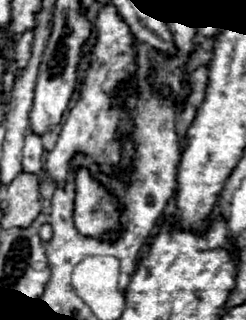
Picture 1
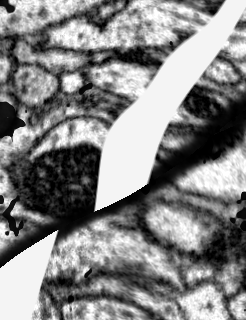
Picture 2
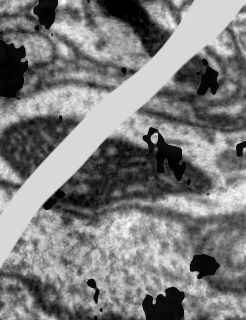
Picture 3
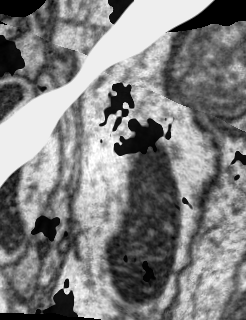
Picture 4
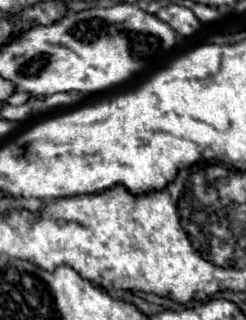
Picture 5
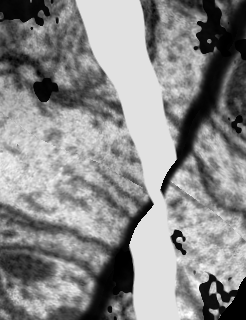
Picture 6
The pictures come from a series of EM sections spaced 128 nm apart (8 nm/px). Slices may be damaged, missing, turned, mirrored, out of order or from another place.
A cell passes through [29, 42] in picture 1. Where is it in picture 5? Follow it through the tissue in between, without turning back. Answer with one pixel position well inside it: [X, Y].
[182, 19]

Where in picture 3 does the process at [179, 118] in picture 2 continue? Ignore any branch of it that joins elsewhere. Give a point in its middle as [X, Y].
[108, 23]

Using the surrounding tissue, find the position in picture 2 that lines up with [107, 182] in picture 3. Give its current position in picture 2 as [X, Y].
[88, 192]

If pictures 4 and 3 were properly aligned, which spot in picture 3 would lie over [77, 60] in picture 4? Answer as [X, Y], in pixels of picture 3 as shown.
[238, 119]

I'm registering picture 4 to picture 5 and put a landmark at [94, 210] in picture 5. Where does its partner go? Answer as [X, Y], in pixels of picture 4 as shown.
[211, 218]

